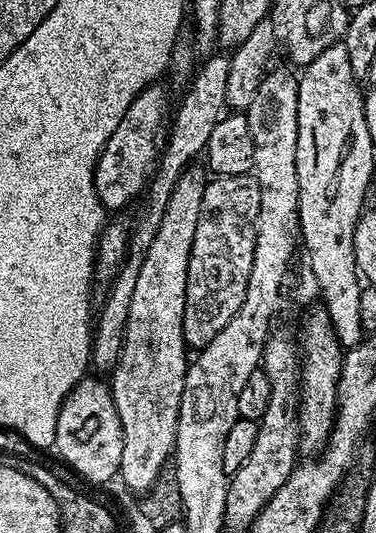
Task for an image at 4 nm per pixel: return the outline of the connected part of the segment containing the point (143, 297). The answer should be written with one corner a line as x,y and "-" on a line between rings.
192,164
181,172
181,180
177,180
177,188
173,188
173,196
169,196
169,204
165,204
165,216
161,218
157,236
153,236
153,244
149,244
149,252
145,252
141,272
137,272
137,284
133,288
133,300
129,303
129,320
126,321
121,356
109,376
111,395
117,405
122,424
119,478
129,489
137,492
136,494
150,490
166,467
175,447
178,408
189,365
189,356
185,354
187,345
183,336
185,284
193,236
197,232
197,216
201,216
201,196
209,181
204,167
200,166

